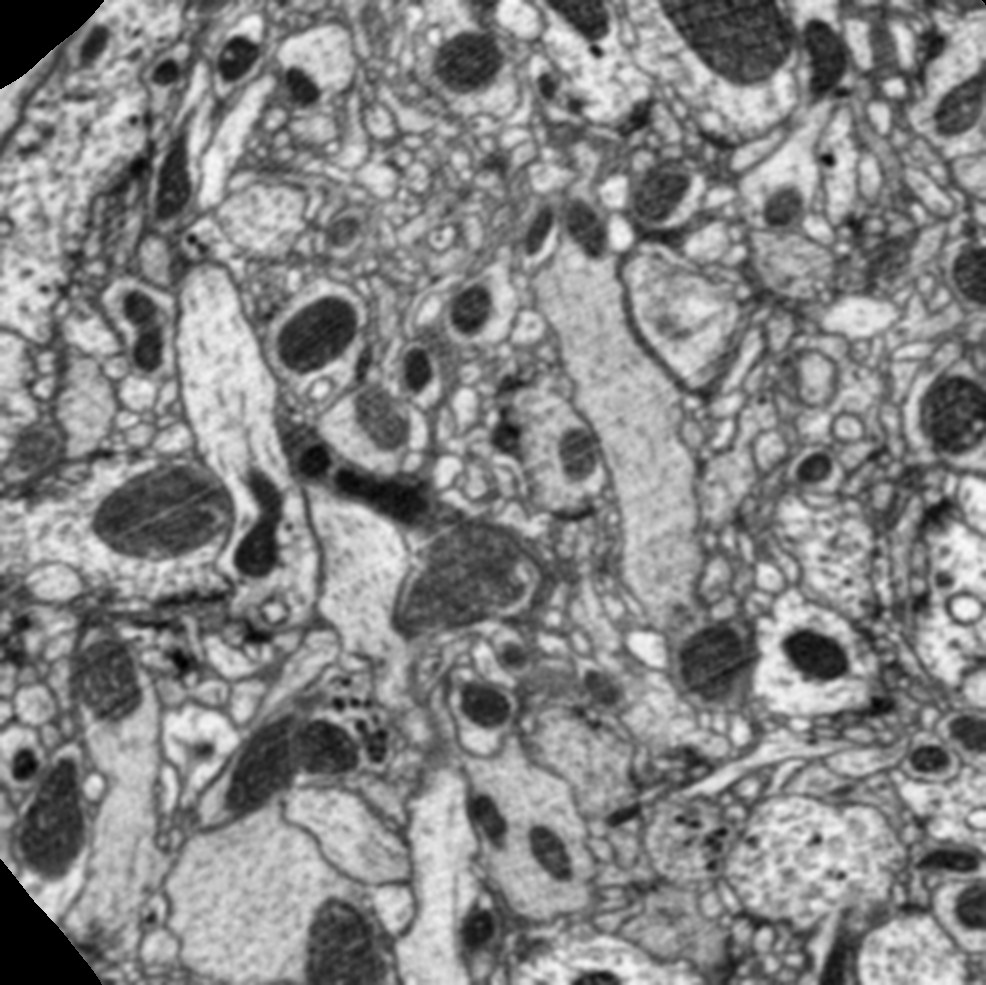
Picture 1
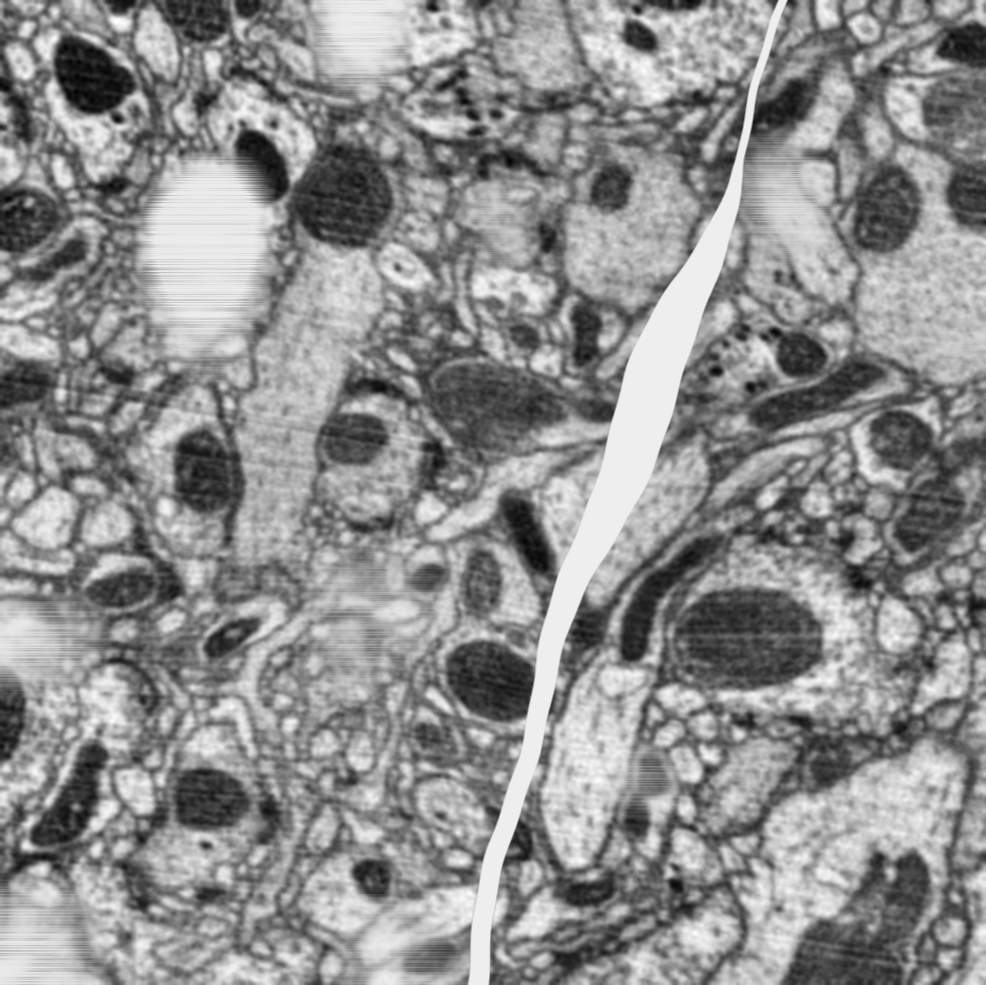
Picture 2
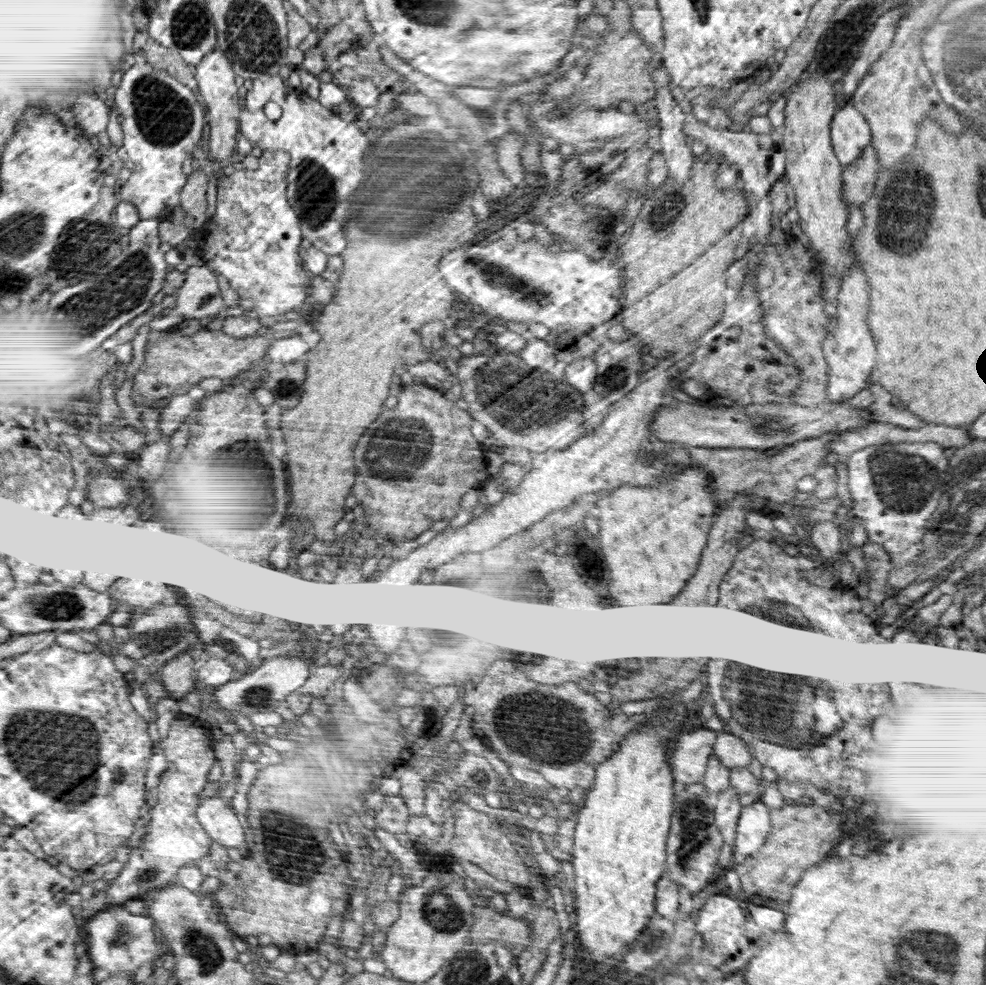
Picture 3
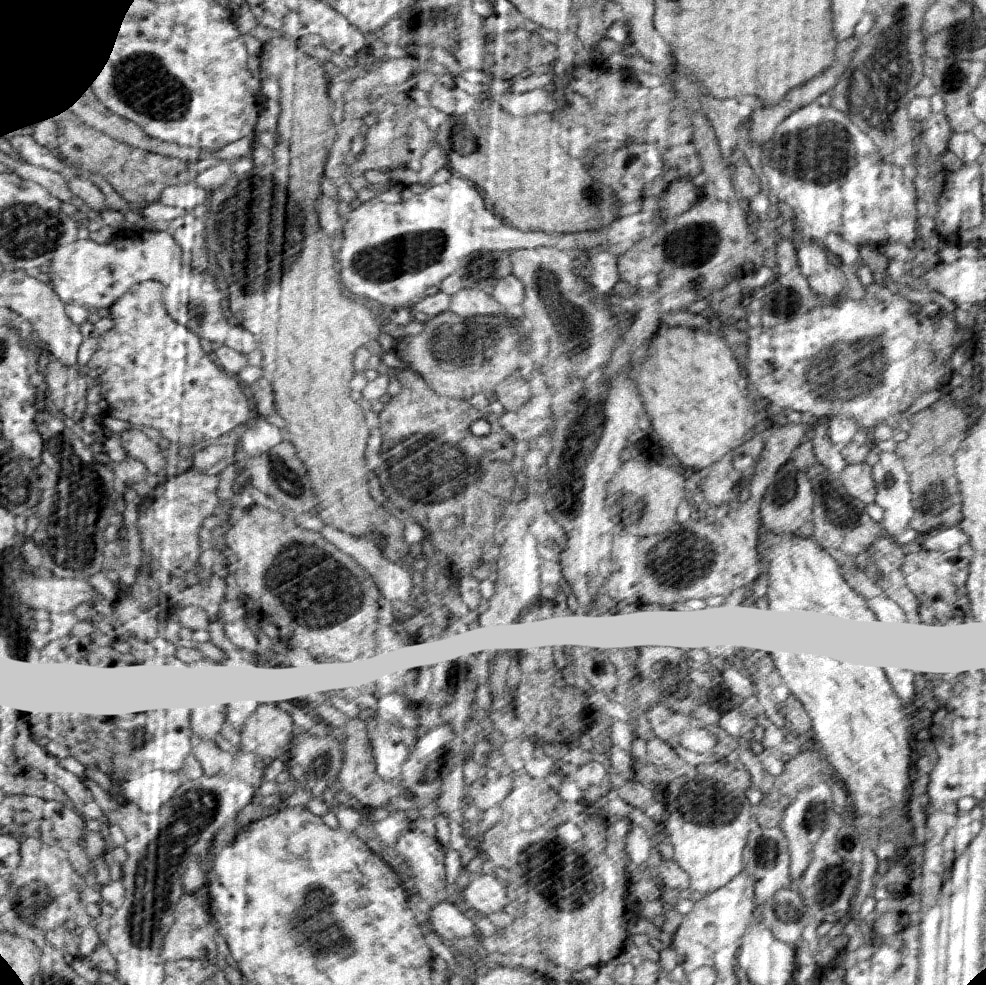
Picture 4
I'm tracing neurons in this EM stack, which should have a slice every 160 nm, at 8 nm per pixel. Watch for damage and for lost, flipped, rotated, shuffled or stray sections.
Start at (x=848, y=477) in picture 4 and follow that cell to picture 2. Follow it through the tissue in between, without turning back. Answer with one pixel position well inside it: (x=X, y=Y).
(x=691, y=772)

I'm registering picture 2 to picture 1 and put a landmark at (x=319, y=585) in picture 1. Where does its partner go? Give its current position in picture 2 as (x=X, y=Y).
(x=681, y=495)

